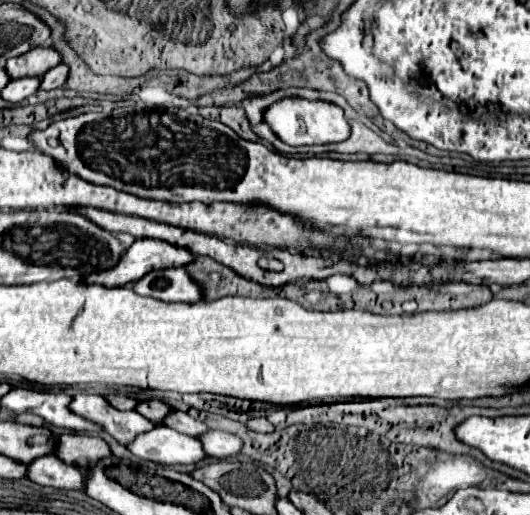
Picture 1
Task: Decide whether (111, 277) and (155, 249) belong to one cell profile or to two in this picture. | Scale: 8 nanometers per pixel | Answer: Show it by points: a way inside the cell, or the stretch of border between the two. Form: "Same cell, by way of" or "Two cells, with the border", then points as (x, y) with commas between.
Same cell, by way of (135, 267), (139, 260)

